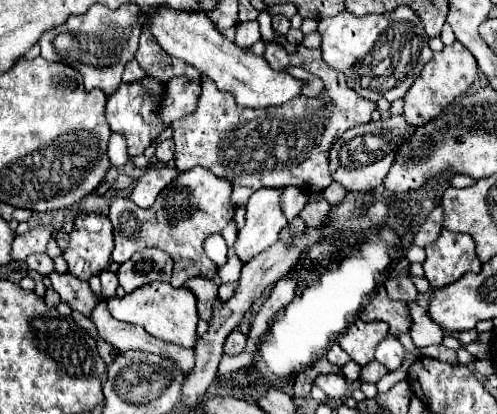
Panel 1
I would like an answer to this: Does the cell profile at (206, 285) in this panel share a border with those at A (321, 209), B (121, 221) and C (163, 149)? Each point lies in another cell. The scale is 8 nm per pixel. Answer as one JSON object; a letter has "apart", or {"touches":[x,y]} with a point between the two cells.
{"A":"apart","B":{"touches":[197,275]},"C":"apart"}

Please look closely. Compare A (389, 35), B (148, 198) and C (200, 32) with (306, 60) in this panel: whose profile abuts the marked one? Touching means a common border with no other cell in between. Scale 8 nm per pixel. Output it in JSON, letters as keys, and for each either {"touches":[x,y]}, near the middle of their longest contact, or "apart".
{"A":{"touches":[344,77]},"B":{"touches":[176,167]},"C":{"touches":[241,104]}}

